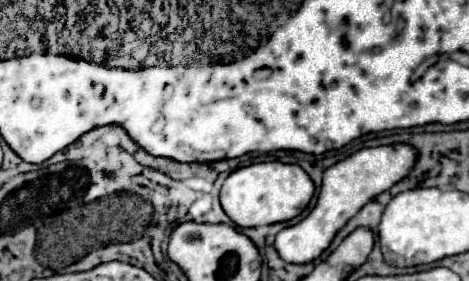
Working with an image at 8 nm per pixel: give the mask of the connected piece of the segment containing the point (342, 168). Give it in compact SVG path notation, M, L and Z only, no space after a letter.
M406 144L362 148L352 156L336 162L324 170L324 180L320 186L318 202L314 210L296 226L288 226L276 234L276 252L284 262L308 264L316 260L332 242L336 232L374 196L382 194L396 182L400 182L412 170L416 160L416 150Z

